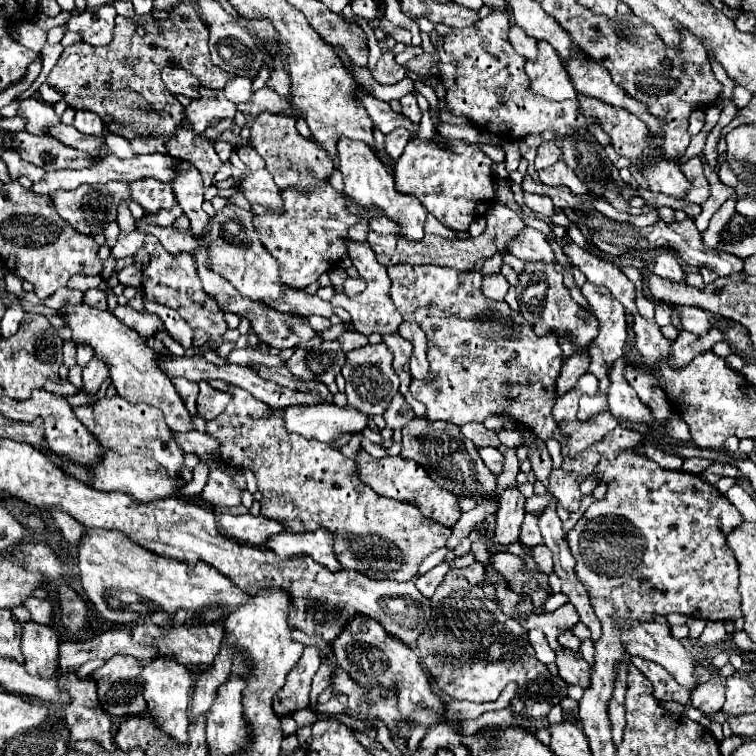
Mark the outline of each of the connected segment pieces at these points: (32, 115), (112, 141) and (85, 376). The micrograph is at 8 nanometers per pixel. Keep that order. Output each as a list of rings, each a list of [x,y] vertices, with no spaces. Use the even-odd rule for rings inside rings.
[[[34,98],[20,100],[20,114],[24,118],[28,118],[26,130],[30,134],[50,134],[48,128],[56,126],[60,122],[60,118],[56,116],[56,112],[52,110],[50,104],[34,100]]]
[[[109,133],[105,138],[105,142],[111,149],[111,152],[120,159],[128,159],[136,156],[129,141],[121,136]]]
[[[92,358],[92,362],[82,370],[82,390],[88,394],[90,404],[94,404],[94,396],[102,384],[102,380],[108,376],[108,366],[102,364],[100,360]]]

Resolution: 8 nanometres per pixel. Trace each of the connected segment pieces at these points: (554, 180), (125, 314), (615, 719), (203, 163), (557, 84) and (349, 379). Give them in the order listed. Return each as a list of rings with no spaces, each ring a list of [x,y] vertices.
[[[558,160],[554,166],[540,170],[540,180],[546,186],[566,186],[570,188],[574,194],[588,194],[586,184],[574,174],[574,170],[570,170],[562,160]]]
[[[124,304],[124,306],[116,306],[114,308],[114,316],[122,320],[124,326],[130,326],[132,330],[136,330],[140,336],[144,338],[154,338],[158,332],[168,332],[162,324],[162,320],[152,314],[152,312],[138,312],[132,306]]]
[[[614,698],[610,700],[610,726],[612,726],[612,736],[614,736],[614,744],[622,740],[622,734],[624,734],[624,706],[620,702],[616,702]]]
[[[184,126],[176,132],[176,138],[170,140],[166,144],[168,154],[172,158],[182,158],[188,160],[192,166],[196,166],[202,174],[202,182],[204,188],[208,188],[212,184],[214,174],[220,170],[222,162],[218,158],[218,154],[214,152],[212,142],[204,140],[202,136],[198,136],[194,130],[190,130],[190,126]]]
[[[536,42],[536,60],[526,60],[530,90],[550,100],[574,100],[576,90],[556,50],[548,42]]]
[[[368,344],[348,352],[346,364],[342,368],[342,376],[346,378],[346,394],[350,408],[356,408],[368,416],[384,414],[394,394],[398,394],[398,376],[392,368],[390,350],[386,344]]]

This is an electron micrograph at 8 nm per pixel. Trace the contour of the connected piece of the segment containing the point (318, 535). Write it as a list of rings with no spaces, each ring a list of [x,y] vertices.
[[[316,530],[316,532],[284,532],[284,534],[274,534],[266,542],[266,548],[278,554],[280,558],[300,558],[300,556],[310,556],[314,562],[322,564],[324,568],[338,572],[342,570],[334,550],[332,550],[332,534],[328,530]]]

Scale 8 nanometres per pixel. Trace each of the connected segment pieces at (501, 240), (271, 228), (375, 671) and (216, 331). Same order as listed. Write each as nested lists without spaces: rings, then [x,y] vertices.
[[[500,203],[492,205],[496,206],[491,206],[486,213],[486,228],[478,238],[450,242],[450,240],[444,240],[442,236],[426,234],[424,240],[420,240],[420,242],[408,242],[408,240],[404,240],[396,234],[398,226],[394,222],[390,222],[384,216],[378,216],[378,218],[370,218],[370,222],[368,222],[368,243],[376,254],[378,262],[382,262],[384,266],[394,266],[394,264],[400,264],[400,262],[412,264],[412,266],[416,266],[416,264],[434,264],[434,266],[448,266],[448,268],[454,268],[458,272],[470,272],[476,266],[476,262],[482,260],[482,258],[488,260],[494,254],[502,254],[502,256],[508,254],[506,242],[510,238],[516,238],[526,228],[522,218],[514,210],[510,210],[508,206]]]
[[[326,182],[310,192],[296,192],[296,190],[284,190],[284,214],[262,214],[254,216],[254,228],[258,230],[258,238],[262,240],[262,246],[276,258],[280,266],[280,278],[286,286],[304,290],[312,282],[320,278],[320,274],[328,272],[340,256],[346,254],[344,236],[348,234],[348,228],[358,224],[358,218],[348,214],[346,200]]]
[[[364,614],[350,618],[346,630],[342,630],[342,634],[332,642],[332,648],[336,652],[338,666],[362,686],[380,684],[398,688],[398,710],[402,716],[414,720],[414,724],[436,726],[436,722],[444,716],[444,704],[432,692],[428,672],[420,666],[418,656],[404,642],[398,642],[392,634],[386,634],[382,624],[374,622],[374,618],[366,618]]]
[[[144,244],[144,248],[150,252],[150,266],[142,272],[142,290],[150,302],[164,304],[172,310],[176,310],[192,330],[202,328],[206,334],[220,344],[220,336],[226,332],[224,312],[218,308],[212,296],[208,296],[202,288],[202,282],[198,282],[196,266],[190,254],[186,254],[186,260],[174,260],[176,256],[168,254],[160,244]]]

